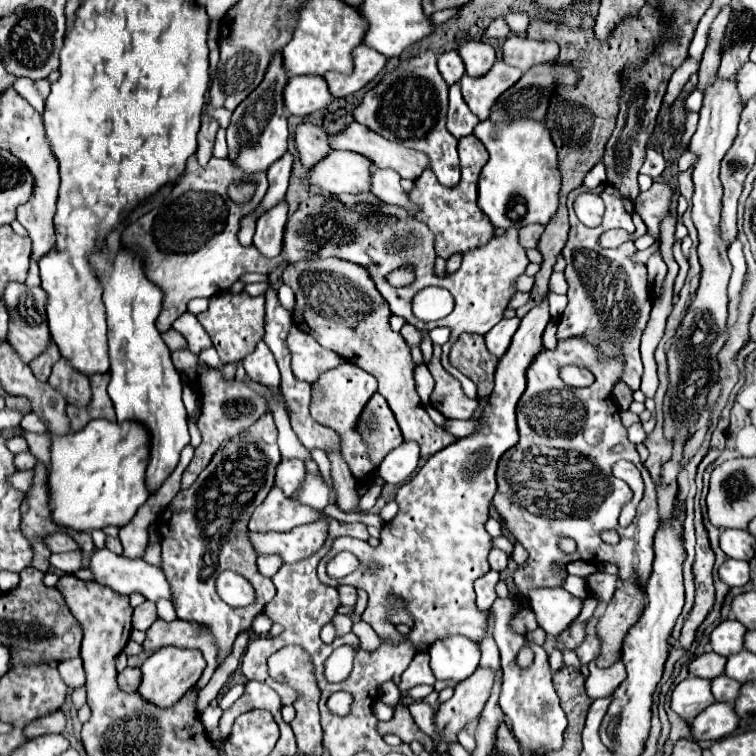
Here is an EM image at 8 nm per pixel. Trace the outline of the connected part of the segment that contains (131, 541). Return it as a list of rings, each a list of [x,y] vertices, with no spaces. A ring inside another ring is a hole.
[[[165,486],[153,494],[139,510],[137,510],[137,516],[119,530],[119,540],[123,544],[123,554],[127,558],[141,558],[143,556],[143,550],[149,542],[149,536],[147,536],[147,526],[151,524],[151,520],[155,518],[153,510],[155,508],[163,508],[167,504],[167,498],[171,498],[171,494],[175,492],[165,492]]]

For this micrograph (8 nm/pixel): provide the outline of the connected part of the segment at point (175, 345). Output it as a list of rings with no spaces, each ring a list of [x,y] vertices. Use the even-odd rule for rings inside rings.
[[[173,328],[167,330],[167,332],[163,332],[161,336],[163,336],[165,344],[169,346],[169,350],[179,350],[187,346],[185,338]]]

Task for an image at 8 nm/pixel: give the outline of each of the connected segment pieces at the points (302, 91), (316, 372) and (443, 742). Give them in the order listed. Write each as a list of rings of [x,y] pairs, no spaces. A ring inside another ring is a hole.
[[[291,76],[283,90],[285,108],[293,116],[309,116],[325,108],[331,100],[333,96],[321,76]]]
[[[297,326],[291,328],[287,342],[291,348],[291,356],[293,356],[291,366],[295,370],[295,376],[309,384],[313,384],[323,372],[343,364],[341,356],[319,346],[313,336],[301,332]]]
[[[479,666],[467,680],[455,686],[453,698],[441,704],[435,716],[437,730],[441,734],[441,738],[435,740],[439,752],[447,752],[447,742],[457,740],[457,732],[471,720],[479,718],[491,694],[493,682],[495,682],[495,672],[491,668]]]

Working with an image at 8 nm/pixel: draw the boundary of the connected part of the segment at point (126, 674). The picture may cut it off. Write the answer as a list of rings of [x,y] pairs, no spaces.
[[[125,668],[123,672],[119,672],[117,684],[127,694],[135,692],[135,688],[139,686],[139,668]]]

